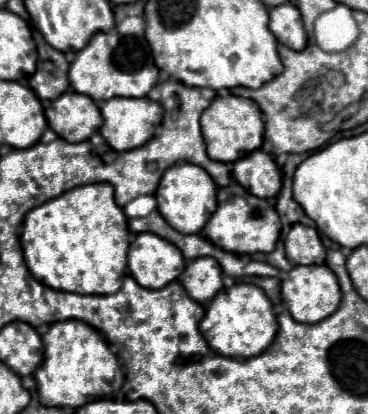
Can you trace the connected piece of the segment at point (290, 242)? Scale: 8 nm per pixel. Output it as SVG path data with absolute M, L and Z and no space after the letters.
M293 225L285 239L287 259L295 265L323 265L325 263L325 247L313 227Z

